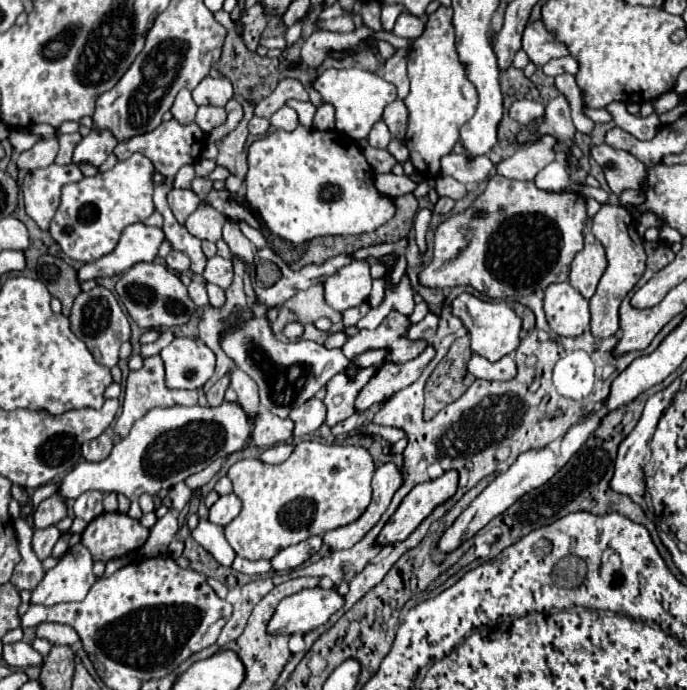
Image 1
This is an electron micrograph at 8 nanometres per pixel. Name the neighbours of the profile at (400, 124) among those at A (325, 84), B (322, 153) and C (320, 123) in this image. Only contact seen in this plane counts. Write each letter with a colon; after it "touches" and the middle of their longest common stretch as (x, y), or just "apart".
A: touches (385, 106)
B: apart
C: apart

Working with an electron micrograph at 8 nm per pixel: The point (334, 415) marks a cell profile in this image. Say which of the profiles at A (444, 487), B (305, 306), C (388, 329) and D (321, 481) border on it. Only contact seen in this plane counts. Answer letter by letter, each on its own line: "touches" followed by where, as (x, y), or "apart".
A: apart
B: apart
C: touches (354, 375)
D: apart

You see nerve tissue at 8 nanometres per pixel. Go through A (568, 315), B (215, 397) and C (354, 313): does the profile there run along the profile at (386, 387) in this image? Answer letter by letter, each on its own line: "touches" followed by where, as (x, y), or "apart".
A: apart
B: apart
C: apart

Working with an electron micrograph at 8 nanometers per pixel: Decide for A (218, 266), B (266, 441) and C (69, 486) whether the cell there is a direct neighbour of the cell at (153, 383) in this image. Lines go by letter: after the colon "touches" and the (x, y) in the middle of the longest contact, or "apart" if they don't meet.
A: apart
B: apart
C: touches (155, 408)

